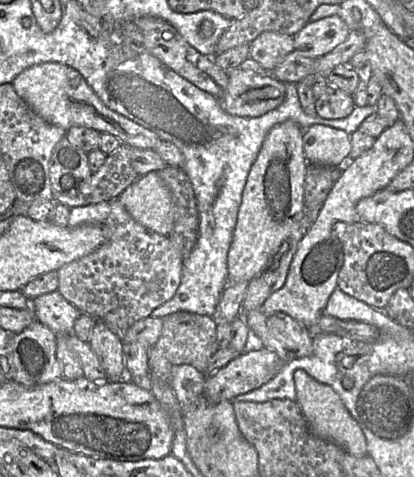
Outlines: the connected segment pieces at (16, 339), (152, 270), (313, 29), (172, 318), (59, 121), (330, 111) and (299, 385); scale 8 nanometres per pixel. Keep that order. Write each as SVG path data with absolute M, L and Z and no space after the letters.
M35 320L22 332L11 337L11 355L9 358L9 379L26 386L35 387L63 378L62 365L57 358L56 334Z
M118 197L110 201L110 206L110 213L103 224L106 229L106 241L92 253L58 270L58 291L79 312L124 333L135 322L150 317L155 308L174 296L181 282L184 257L168 236L160 235L135 221Z
M337 14L308 21L293 35L294 48L309 58L318 58L345 41L350 32Z
M176 312L162 320L162 332L155 345L164 357L172 365L188 364L206 373L209 359L219 349L216 340L217 322L211 316L190 312Z
M42 63L21 72L12 82L16 93L41 118L64 130L84 126L117 137L122 144L154 150L160 138L154 132L108 108L95 94L83 76L60 63Z
M329 86L315 99L316 114L324 119L343 119L354 110L353 96L345 91Z
M298 369L294 373L296 402L298 403L312 434L331 441L356 457L367 455L364 433L352 417L339 395L329 385L319 383L306 371Z

